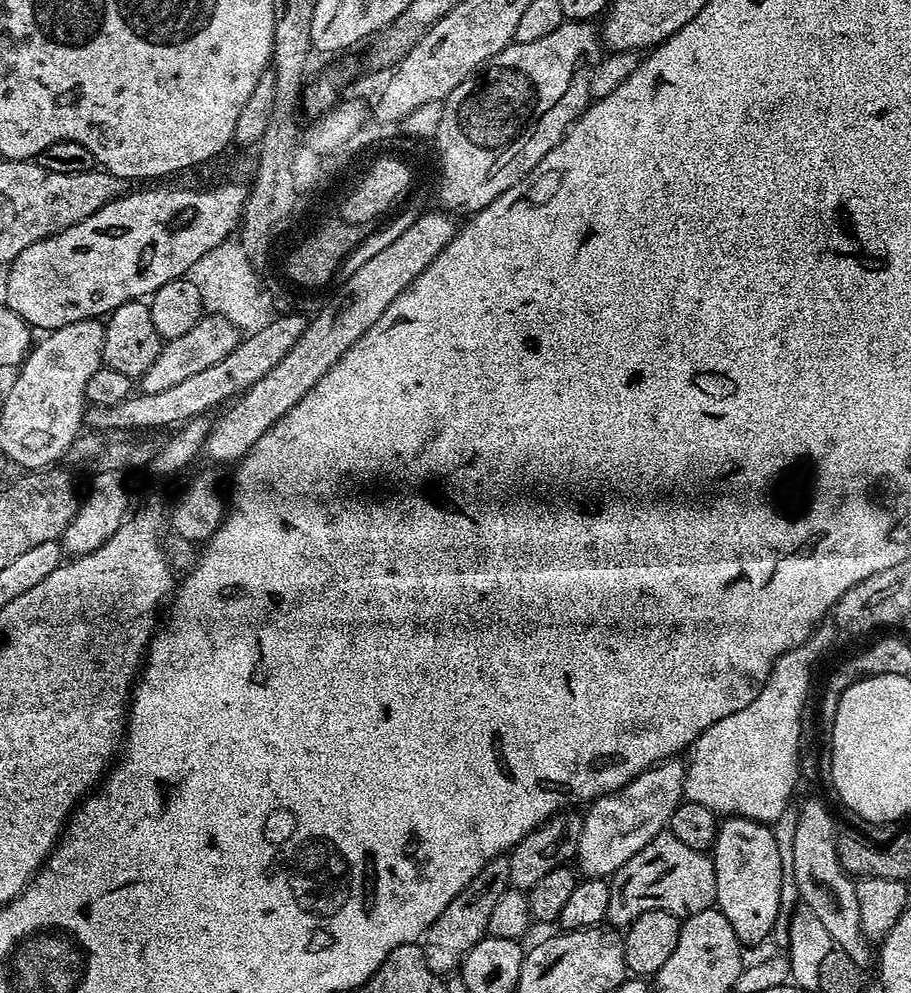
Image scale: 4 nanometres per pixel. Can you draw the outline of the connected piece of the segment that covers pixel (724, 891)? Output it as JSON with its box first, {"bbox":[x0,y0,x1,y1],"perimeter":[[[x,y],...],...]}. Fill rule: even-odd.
{"bbox":[710,815,786,945],"perimeter":[[[729,815],[716,829],[716,843],[710,849],[712,865],[716,871],[716,903],[722,914],[734,926],[734,934],[741,945],[760,944],[772,932],[780,916],[780,887],[786,884],[786,864],[780,861],[780,844],[767,823]]]}

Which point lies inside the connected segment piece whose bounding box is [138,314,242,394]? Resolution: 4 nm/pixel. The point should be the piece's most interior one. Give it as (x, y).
(213, 337)

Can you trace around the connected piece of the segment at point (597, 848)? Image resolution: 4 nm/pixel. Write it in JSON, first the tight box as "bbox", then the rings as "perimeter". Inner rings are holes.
{"bbox":[575,758,685,878],"perimeter":[[[669,758],[646,768],[626,786],[617,792],[607,792],[587,805],[588,813],[582,816],[582,834],[578,838],[575,863],[580,863],[579,871],[588,878],[610,878],[642,846],[660,835],[668,827],[670,814],[685,799],[683,790],[685,765],[680,760]]]}

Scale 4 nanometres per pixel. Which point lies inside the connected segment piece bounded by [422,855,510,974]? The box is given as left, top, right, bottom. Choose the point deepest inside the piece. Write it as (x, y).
(462, 925)

